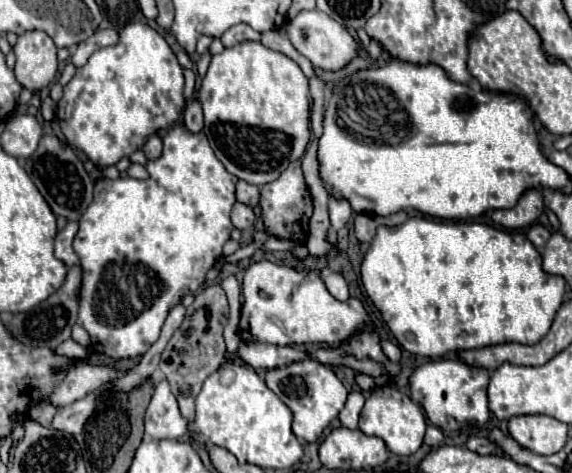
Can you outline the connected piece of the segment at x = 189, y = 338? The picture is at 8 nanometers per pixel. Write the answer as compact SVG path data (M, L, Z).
M211 285L195 295L195 301L191 307L187 307L187 315L179 327L179 331L173 333L169 339L169 345L165 347L161 355L161 373L171 385L173 395L179 401L179 409L187 419L193 419L195 413L195 395L201 391L203 381L207 375L217 371L217 367L225 361L225 341L223 341L223 327L229 317L229 305L225 291L221 285Z

